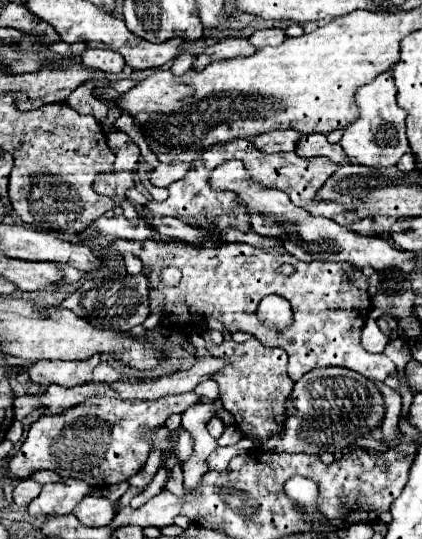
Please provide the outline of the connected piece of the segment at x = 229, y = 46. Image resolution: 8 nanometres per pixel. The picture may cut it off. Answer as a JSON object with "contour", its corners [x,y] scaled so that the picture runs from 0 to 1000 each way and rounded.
{"contour":[[[538,69],[524,72],[505,83],[491,87],[491,95],[481,102],[472,102],[457,117],[462,128],[481,128],[486,121],[505,117],[505,113],[524,113],[524,109],[547,109],[562,102],[595,102],[604,95],[604,87],[590,80],[585,69]]]}

